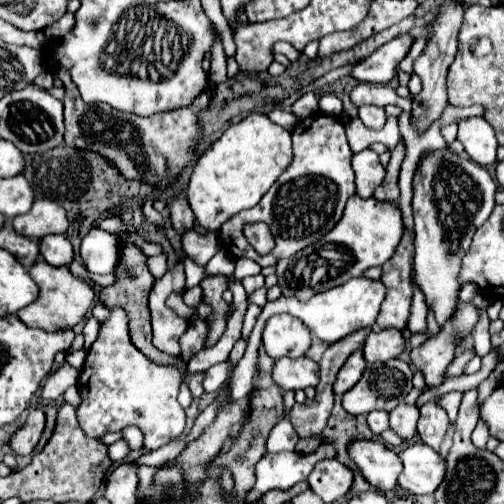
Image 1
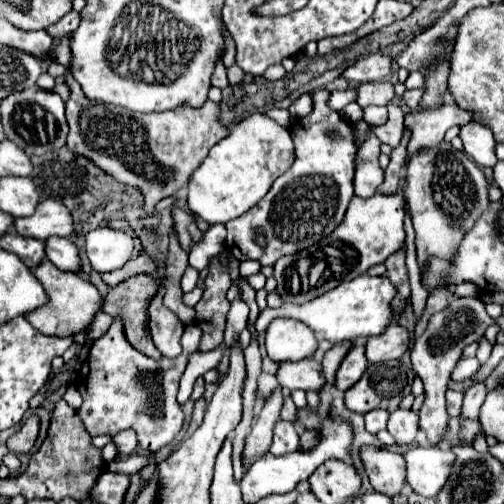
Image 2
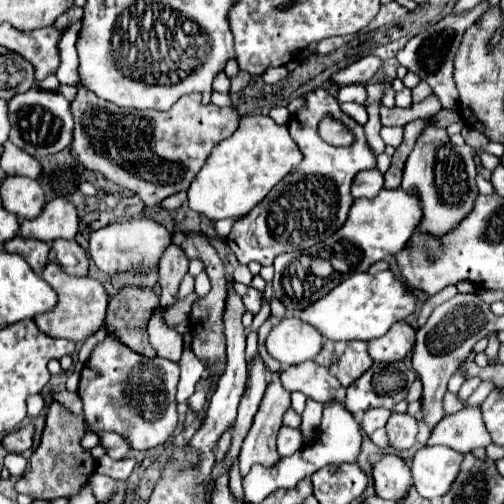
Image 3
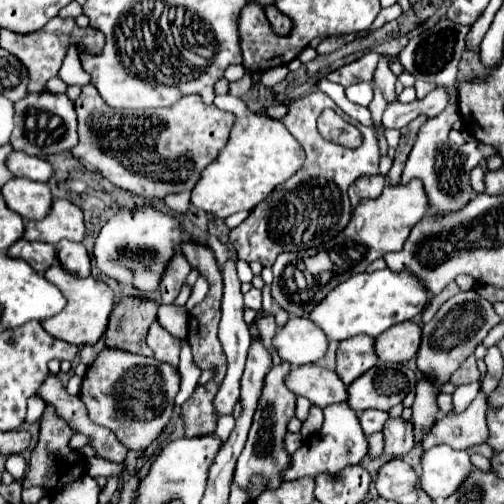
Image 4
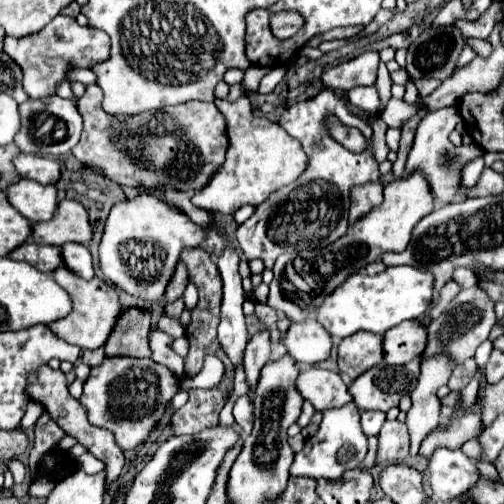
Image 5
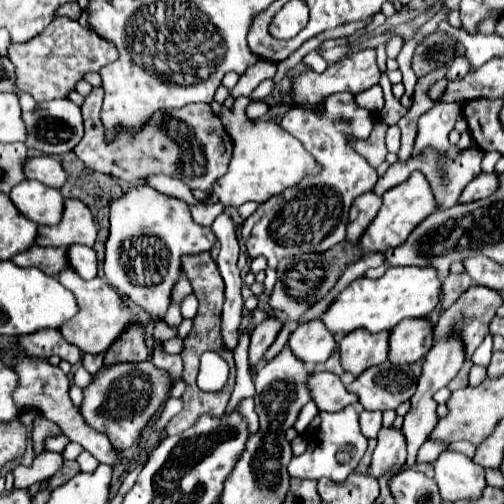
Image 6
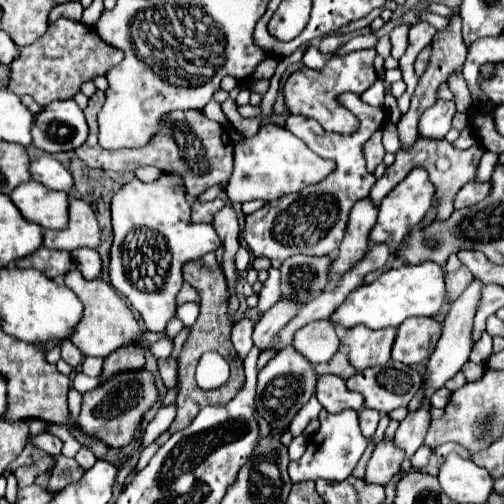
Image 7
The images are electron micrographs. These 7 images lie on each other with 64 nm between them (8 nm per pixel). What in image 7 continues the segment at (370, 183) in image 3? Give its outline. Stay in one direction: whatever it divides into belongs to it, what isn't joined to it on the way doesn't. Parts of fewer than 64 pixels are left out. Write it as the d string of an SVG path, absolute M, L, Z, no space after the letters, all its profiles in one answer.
M368 198L358 200L350 212L350 220L346 226L346 236L340 244L338 258L330 266L330 284L332 288L338 282L338 274L350 270L366 252L368 248L368 232L372 230L378 216L378 206L370 204Z

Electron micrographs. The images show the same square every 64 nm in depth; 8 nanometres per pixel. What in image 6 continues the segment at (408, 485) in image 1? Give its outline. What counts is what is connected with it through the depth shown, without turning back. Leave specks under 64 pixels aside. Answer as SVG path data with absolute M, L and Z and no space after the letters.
M444 450L434 462L434 482L446 502L476 498L486 486L484 468L474 464L462 452L452 450Z

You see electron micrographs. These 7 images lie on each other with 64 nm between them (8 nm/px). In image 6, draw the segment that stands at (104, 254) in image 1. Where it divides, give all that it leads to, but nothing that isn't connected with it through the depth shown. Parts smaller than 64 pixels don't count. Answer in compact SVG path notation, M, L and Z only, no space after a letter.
M138 184L124 196L116 198L110 206L110 236L106 240L106 250L104 250L104 254L106 254L104 256L104 274L118 292L126 294L138 306L146 308L154 320L162 320L164 312L170 304L170 290L180 276L180 256L210 250L214 246L214 242L216 242L214 232L192 220L186 202L166 196L166 194L160 194L154 188L150 188L148 184Z

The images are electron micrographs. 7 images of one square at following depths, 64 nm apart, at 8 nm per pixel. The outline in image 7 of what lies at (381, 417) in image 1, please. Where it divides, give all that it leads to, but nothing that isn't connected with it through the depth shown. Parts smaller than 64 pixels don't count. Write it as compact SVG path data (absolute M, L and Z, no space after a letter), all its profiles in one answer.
M364 408L360 410L360 430L366 438L372 438L376 428L378 428L378 420L380 420L380 412L376 410L370 410L370 408Z

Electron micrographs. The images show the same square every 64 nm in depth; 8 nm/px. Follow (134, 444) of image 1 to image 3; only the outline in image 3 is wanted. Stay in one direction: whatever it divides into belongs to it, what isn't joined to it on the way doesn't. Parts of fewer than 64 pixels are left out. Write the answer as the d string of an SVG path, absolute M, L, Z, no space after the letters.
M102 432L98 434L100 436L100 444L108 448L108 456L114 458L114 460L120 460L120 458L126 458L130 454L130 444L128 440L124 440L120 434L114 434L114 432Z

